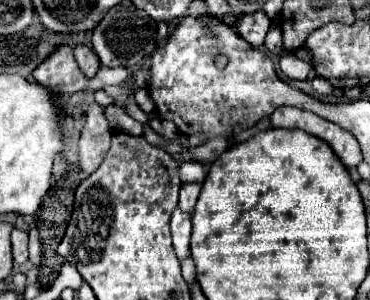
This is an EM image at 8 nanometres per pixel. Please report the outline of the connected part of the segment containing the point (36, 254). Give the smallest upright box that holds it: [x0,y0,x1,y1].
[28,231,42,264]

